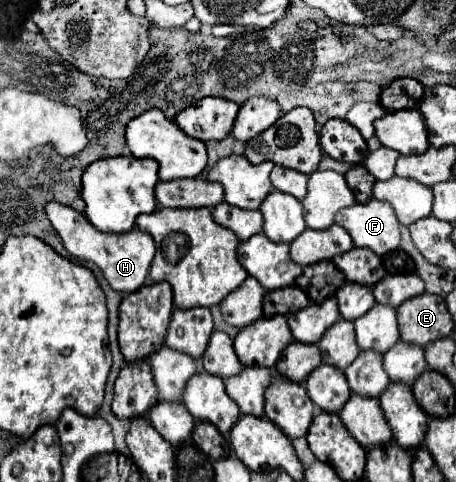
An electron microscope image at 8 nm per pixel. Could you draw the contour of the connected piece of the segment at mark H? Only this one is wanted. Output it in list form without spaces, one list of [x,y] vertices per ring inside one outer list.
[[[48,202],[46,204],[46,214],[48,214],[48,220],[52,222],[52,226],[56,228],[56,232],[60,234],[66,250],[78,260],[94,262],[102,270],[104,278],[108,280],[108,284],[116,292],[132,294],[146,284],[148,270],[150,270],[150,264],[154,260],[154,254],[156,254],[156,244],[154,244],[150,234],[142,232],[140,228],[132,228],[130,232],[124,232],[122,236],[98,232],[86,220],[86,216],[82,212],[76,212],[70,206],[64,206],[64,204],[58,204],[58,202]]]

